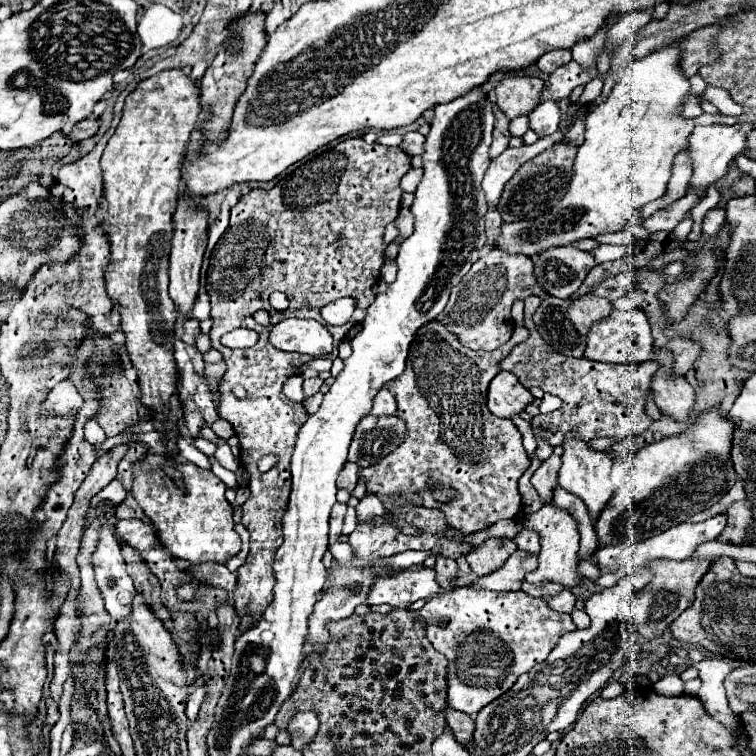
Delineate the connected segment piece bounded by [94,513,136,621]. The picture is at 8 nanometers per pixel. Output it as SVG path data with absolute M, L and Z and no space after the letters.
M110 513L106 525L100 529L100 543L94 553L94 569L106 611L114 621L118 621L126 619L130 613L136 589L130 575L126 573L126 561L120 553L120 543L114 537L114 523L116 517Z

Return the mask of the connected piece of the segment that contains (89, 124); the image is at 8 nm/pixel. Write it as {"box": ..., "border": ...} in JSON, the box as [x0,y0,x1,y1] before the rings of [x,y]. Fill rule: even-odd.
{"box":[68,119,100,141],"border":[[[84,119],[84,121],[76,123],[76,127],[70,131],[70,135],[68,135],[68,137],[70,137],[72,141],[88,139],[88,137],[96,135],[98,127],[100,127],[100,121],[98,121],[98,119]]]}

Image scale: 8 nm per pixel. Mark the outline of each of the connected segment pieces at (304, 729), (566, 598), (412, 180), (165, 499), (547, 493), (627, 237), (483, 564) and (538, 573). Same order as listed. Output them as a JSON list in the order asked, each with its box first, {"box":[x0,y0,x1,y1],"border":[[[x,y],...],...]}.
[{"box":[288,711,318,751],"border":[[[314,711],[296,713],[296,717],[290,719],[290,725],[288,725],[292,747],[302,751],[302,747],[306,747],[314,739],[316,731],[318,731],[318,717]]]},{"box":[548,589,576,613],"border":[[[564,589],[560,595],[548,599],[548,605],[550,605],[550,609],[554,609],[558,613],[572,613],[572,609],[576,605],[576,597],[572,595],[570,589]]]},{"box":[402,169,422,193],"border":[[[410,169],[404,177],[402,177],[402,191],[406,193],[416,193],[418,183],[422,181],[422,169]]]},{"box":[132,455,240,565],"border":[[[144,455],[142,461],[134,465],[134,485],[132,495],[144,509],[146,517],[152,519],[160,543],[168,549],[172,559],[186,559],[190,565],[200,565],[206,561],[226,563],[240,551],[240,537],[234,531],[232,507],[224,497],[224,483],[206,469],[192,463],[176,463],[184,475],[186,495],[174,485],[174,481],[162,471],[166,463],[164,455]]]},{"box":[532,455,560,503],"border":[[[550,455],[546,461],[542,461],[538,471],[532,475],[532,485],[544,503],[552,499],[552,491],[558,485],[558,469],[560,469],[560,457]]]},{"box":[596,231,635,245],"border":[[[620,231],[606,235],[599,235],[596,240],[601,244],[628,245],[635,243],[635,237],[629,231]]]},{"box":[466,539,516,577],"border":[[[490,539],[486,541],[484,545],[478,545],[476,551],[472,551],[470,555],[466,555],[468,563],[470,563],[470,569],[478,575],[478,577],[484,577],[484,575],[490,575],[492,571],[500,569],[508,555],[512,555],[516,551],[516,543],[510,541],[510,539]]]},{"box":[524,505,584,587],"border":[[[544,505],[540,511],[524,519],[524,527],[536,531],[540,535],[540,545],[542,545],[542,551],[538,555],[538,569],[526,575],[528,583],[546,585],[554,581],[560,583],[562,587],[576,587],[584,581],[584,577],[578,573],[578,539],[580,539],[578,523],[568,511],[558,509],[556,505]]]}]

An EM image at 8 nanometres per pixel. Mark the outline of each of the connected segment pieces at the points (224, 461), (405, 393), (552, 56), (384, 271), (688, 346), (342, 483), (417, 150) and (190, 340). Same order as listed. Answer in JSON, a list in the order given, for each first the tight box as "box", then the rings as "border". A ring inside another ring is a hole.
[{"box":[214,439,238,471],"border":[[[218,439],[218,441],[220,441],[220,443],[218,443],[218,449],[216,449],[216,453],[214,453],[216,461],[218,461],[224,469],[238,471],[238,465],[236,465],[236,461],[234,461],[234,457],[232,457],[232,451],[230,451],[226,439]]]},{"box":[360,321,530,535],"border":[[[432,321],[424,325],[412,347],[406,361],[406,371],[386,383],[386,389],[392,391],[398,403],[398,417],[406,421],[408,431],[404,443],[384,457],[372,469],[362,469],[360,477],[366,483],[366,493],[374,493],[380,497],[386,509],[396,509],[396,497],[408,499],[410,505],[420,505],[428,509],[440,509],[446,515],[446,523],[464,535],[482,531],[484,527],[494,525],[500,519],[516,519],[522,513],[522,499],[518,491],[518,481],[530,465],[530,459],[522,447],[522,435],[516,425],[508,419],[500,419],[490,413],[486,407],[488,385],[500,373],[500,361],[508,357],[508,353],[522,341],[528,339],[526,327],[516,327],[512,339],[506,347],[498,347],[496,351],[472,351],[466,349],[440,321]],[[432,483],[446,483],[456,487],[458,497],[450,503],[438,503],[432,493],[428,493]]]},{"box":[538,49,572,75],"border":[[[554,49],[554,51],[550,51],[550,53],[546,53],[546,55],[542,55],[542,57],[538,59],[538,69],[540,69],[542,73],[550,75],[552,69],[556,69],[556,67],[568,63],[568,61],[572,61],[570,51],[566,51],[566,49]]]},{"box":[380,261,397,285],"border":[[[394,261],[385,263],[380,270],[380,280],[390,285],[396,279],[397,270],[397,265]]]},{"box":[664,337,702,375],"border":[[[674,337],[670,339],[664,349],[668,349],[674,355],[674,373],[676,375],[684,375],[688,373],[688,369],[694,365],[694,361],[700,357],[702,353],[702,345],[698,341],[686,339],[686,337]]]},{"box":[336,461,358,493],"border":[[[348,461],[348,463],[344,465],[344,469],[340,471],[336,485],[338,485],[338,489],[346,489],[346,491],[352,493],[354,487],[356,487],[356,483],[358,483],[358,465]]]},{"box":[400,131,424,155],"border":[[[412,131],[412,133],[406,133],[402,137],[402,143],[400,143],[400,149],[406,153],[406,155],[422,155],[424,153],[424,135],[418,133],[418,131]]]},{"box":[182,315,200,345],"border":[[[194,315],[184,317],[184,335],[182,335],[182,341],[188,343],[188,345],[194,345],[194,337],[198,337],[198,333],[200,333],[198,319]]]}]

